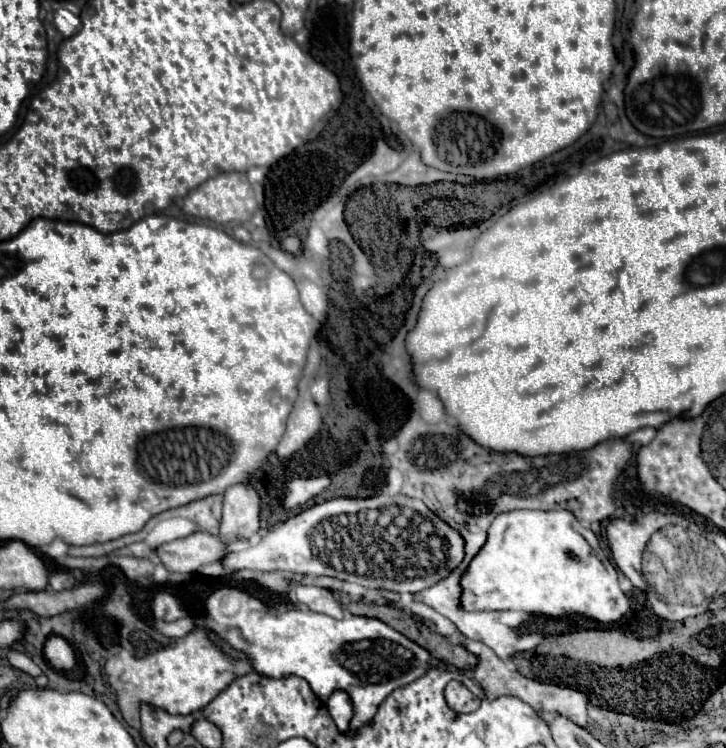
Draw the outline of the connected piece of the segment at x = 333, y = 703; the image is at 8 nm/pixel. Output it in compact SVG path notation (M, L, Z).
M335 691L329 699L327 699L327 709L333 717L333 721L337 723L337 727L341 731L345 731L349 727L349 721L351 721L351 699L347 697L347 693L343 691Z

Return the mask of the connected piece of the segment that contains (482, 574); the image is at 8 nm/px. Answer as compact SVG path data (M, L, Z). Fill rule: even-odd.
M563 509L507 511L495 517L485 545L461 575L461 609L581 615L605 625L619 621L629 611L629 599L619 589L617 569L599 559L575 527L575 517Z

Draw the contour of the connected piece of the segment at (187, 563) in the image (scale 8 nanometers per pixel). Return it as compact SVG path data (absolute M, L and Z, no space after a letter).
M191 533L187 537L163 543L155 549L155 555L167 571L179 575L197 573L203 563L221 561L225 555L225 539L209 533Z

